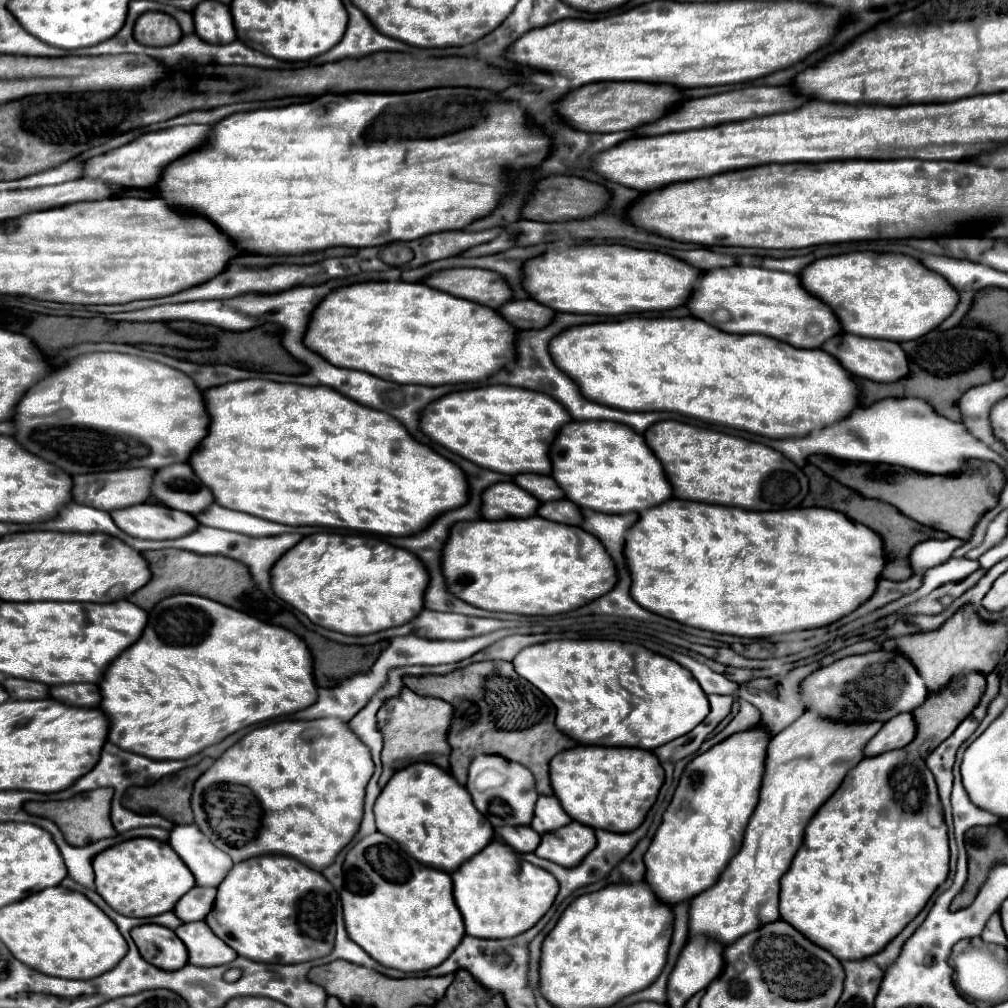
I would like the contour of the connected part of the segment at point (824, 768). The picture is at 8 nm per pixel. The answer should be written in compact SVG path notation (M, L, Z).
M805 710L801 718L797 718L783 732L775 734L767 748L765 760L765 776L761 784L759 804L747 824L745 840L741 850L731 858L729 866L721 872L719 880L699 896L691 900L689 910L689 936L695 934L711 934L721 944L731 944L743 934L757 930L767 922L779 920L779 880L789 870L789 864L803 842L803 830L819 806L839 788L845 774L861 762L863 748L869 738L873 738L881 730L883 722L875 722L873 726L837 726L835 722L825 722L825 718L817 718L813 710Z

